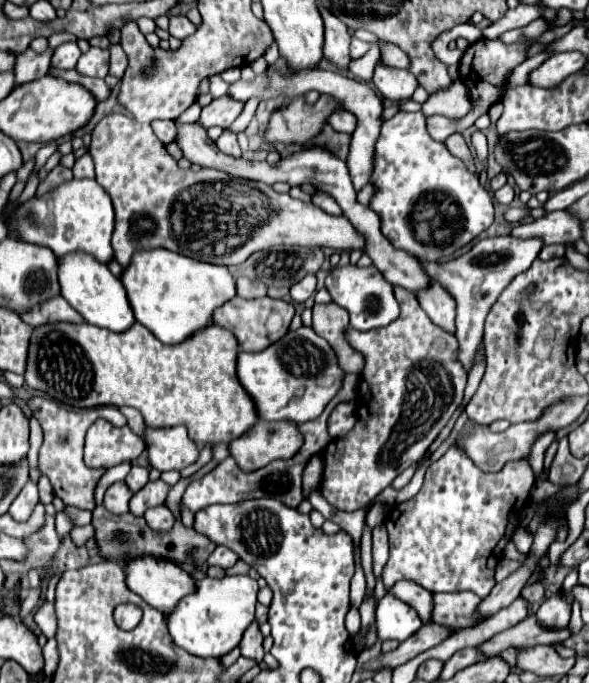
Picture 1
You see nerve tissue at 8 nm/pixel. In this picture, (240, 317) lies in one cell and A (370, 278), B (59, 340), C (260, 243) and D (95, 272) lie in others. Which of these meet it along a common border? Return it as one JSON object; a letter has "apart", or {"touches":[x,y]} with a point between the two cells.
{"A":"apart","B":{"touches":[230,332]},"C":"apart","D":"apart"}

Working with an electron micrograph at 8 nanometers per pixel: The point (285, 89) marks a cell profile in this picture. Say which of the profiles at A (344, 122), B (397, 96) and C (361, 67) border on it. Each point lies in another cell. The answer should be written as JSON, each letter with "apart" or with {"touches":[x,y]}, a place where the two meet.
{"A":{"touches":[354,116]},"B":{"touches":[375,90]},"C":{"touches":[356,79]}}

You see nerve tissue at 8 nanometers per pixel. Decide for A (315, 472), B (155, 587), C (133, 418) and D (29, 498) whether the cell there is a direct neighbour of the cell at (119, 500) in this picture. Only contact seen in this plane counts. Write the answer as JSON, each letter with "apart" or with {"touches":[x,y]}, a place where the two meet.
{"A":"apart","B":"apart","C":"apart","D":"apart"}

